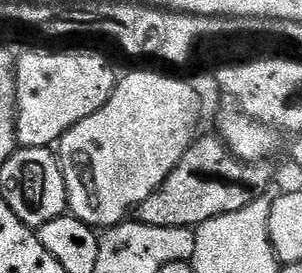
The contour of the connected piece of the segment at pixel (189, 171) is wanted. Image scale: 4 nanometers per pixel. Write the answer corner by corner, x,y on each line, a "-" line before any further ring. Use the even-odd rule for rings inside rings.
197,136
191,147
182,155
180,162
174,167
174,171
170,171
168,178
142,204
136,206
134,210
135,220
150,227
192,229
210,219
217,219
220,215
241,211
242,207
250,204
255,197
262,195
268,185
274,181
272,163
268,159
263,161
240,161
225,147
219,136

